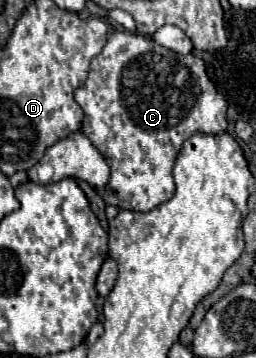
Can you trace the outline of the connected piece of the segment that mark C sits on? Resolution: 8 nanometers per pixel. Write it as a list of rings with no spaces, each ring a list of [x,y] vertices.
[[[115,31],[107,37],[103,51],[91,61],[87,81],[75,91],[75,99],[85,111],[81,131],[111,167],[111,179],[105,187],[103,199],[107,205],[129,211],[151,211],[173,197],[175,183],[171,171],[185,139],[199,131],[221,133],[227,129],[227,103],[209,81],[203,59],[173,53],[157,45],[151,37],[129,31]]]

